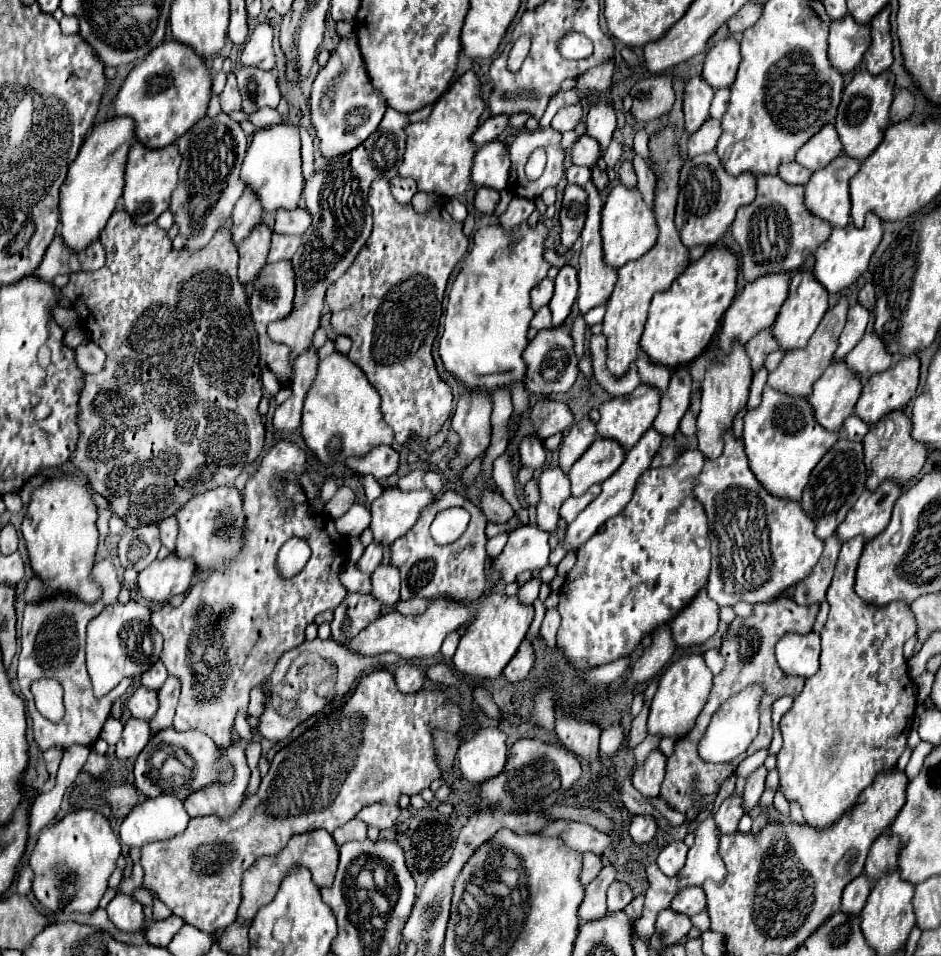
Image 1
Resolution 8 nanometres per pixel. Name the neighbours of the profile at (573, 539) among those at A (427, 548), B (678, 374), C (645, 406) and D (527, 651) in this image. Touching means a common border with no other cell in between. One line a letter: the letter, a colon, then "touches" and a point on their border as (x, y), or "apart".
A: apart
B: touches (658, 432)
C: touches (639, 439)
D: apart

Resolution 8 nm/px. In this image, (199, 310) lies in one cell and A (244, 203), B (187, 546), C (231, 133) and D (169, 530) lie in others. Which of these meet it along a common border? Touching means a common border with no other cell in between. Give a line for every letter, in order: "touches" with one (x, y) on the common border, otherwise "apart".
A: touches (232, 235)
B: touches (200, 494)
C: touches (208, 242)
D: touches (165, 517)

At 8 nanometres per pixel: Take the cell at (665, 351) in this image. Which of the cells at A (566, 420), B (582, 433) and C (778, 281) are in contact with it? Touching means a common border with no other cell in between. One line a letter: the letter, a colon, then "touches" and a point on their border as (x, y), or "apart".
A: apart
B: apart
C: touches (725, 312)

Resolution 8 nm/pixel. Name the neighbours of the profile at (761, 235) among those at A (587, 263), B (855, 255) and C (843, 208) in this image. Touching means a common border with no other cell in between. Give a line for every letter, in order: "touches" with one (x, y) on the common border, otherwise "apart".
A: apart
B: touches (824, 240)
C: touches (812, 212)

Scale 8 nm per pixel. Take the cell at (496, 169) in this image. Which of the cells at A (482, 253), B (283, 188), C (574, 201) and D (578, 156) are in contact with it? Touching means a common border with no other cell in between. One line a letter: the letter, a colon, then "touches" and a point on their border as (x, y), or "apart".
A: apart
B: apart
C: apart
D: apart

